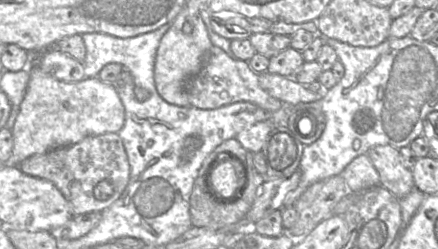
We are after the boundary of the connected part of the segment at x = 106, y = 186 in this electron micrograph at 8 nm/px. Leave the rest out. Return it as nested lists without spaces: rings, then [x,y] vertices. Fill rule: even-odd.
[[[118,133],[85,137],[72,146],[33,155],[18,167],[27,175],[53,183],[69,202],[73,215],[102,212],[120,197],[130,178],[130,164]]]

